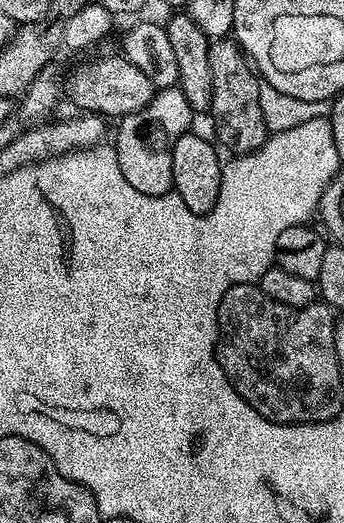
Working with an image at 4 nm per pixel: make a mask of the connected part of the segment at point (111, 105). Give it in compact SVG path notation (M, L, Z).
M124 55L105 56L77 67L67 80L67 96L84 113L99 113L102 117L122 118L138 111L153 99L155 88L145 72L131 64Z

